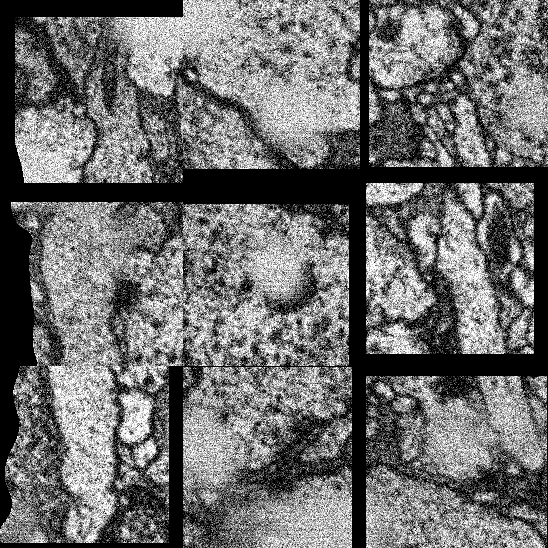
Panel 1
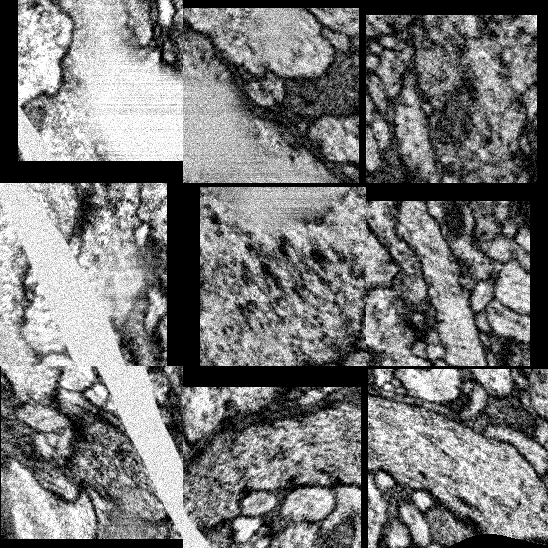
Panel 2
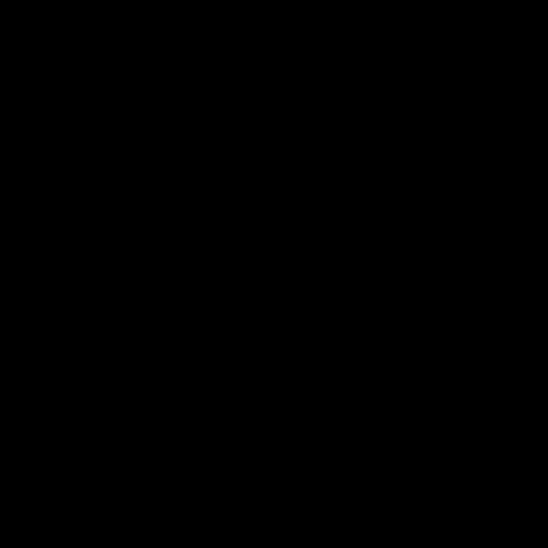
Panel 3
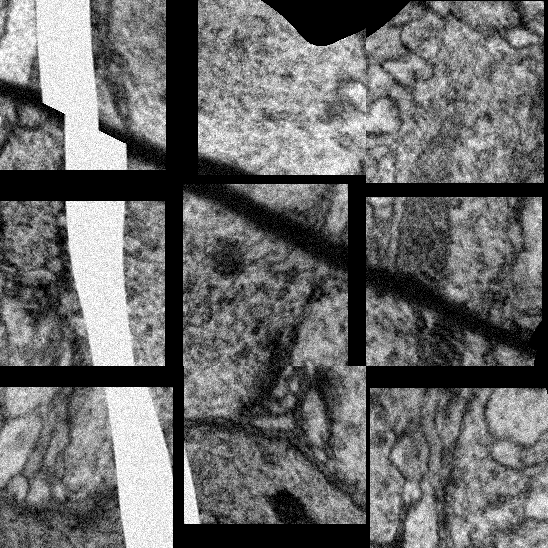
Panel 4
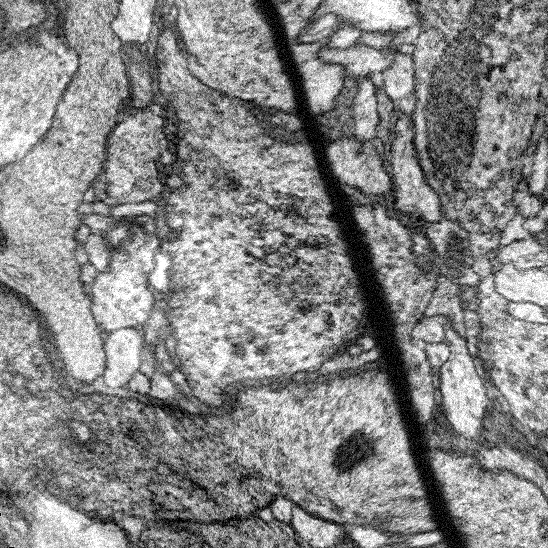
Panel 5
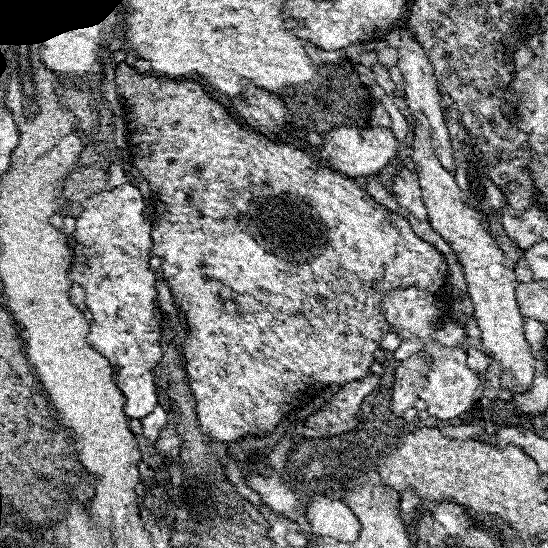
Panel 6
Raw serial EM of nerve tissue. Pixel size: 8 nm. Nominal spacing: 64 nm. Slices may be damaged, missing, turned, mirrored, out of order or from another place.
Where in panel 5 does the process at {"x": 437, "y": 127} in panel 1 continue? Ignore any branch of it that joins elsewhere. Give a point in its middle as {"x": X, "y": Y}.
{"x": 386, "y": 109}

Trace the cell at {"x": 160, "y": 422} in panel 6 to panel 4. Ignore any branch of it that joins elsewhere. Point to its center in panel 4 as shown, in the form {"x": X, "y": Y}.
{"x": 19, "y": 486}

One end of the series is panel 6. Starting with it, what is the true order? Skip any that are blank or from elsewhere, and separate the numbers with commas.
6, 1, 2, 5, 4

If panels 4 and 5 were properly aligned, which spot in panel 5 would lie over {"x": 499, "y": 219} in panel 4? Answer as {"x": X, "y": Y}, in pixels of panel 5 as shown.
{"x": 535, "y": 77}

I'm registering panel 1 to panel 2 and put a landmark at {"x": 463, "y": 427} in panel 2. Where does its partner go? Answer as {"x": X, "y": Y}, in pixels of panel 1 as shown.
{"x": 488, "y": 509}

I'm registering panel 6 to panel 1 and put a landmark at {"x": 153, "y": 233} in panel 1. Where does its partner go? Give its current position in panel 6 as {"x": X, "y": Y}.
{"x": 102, "y": 191}

